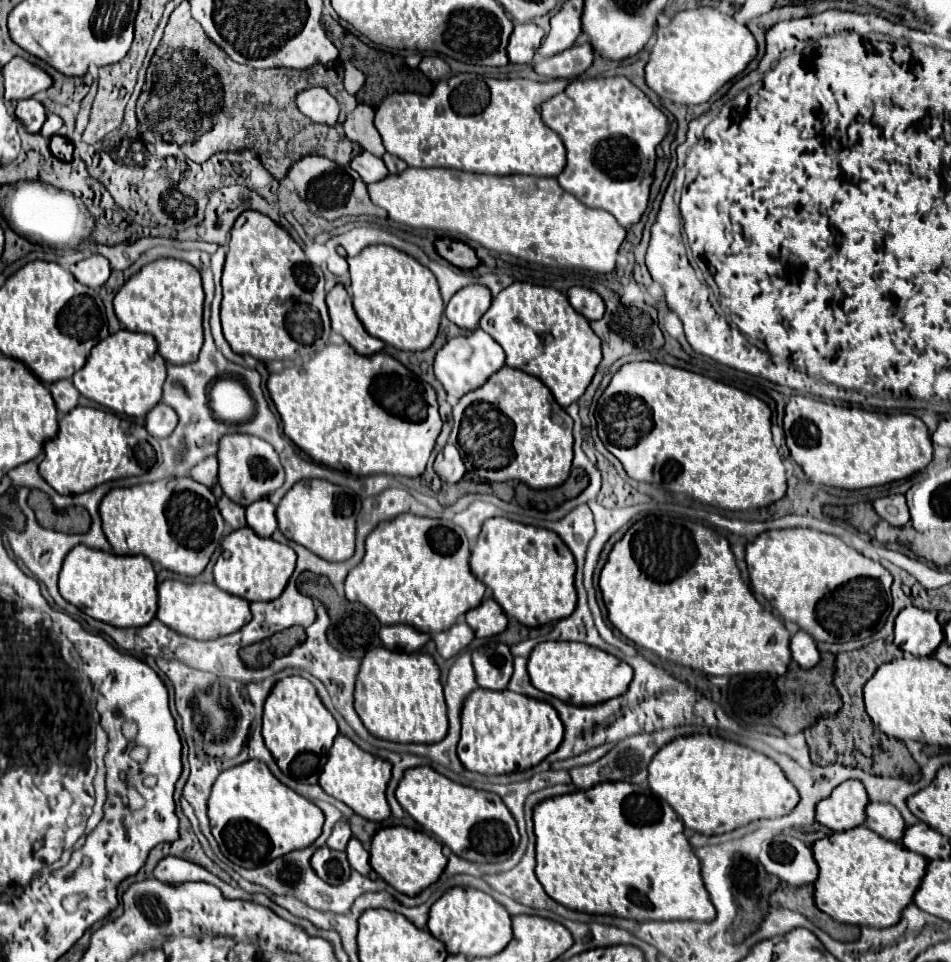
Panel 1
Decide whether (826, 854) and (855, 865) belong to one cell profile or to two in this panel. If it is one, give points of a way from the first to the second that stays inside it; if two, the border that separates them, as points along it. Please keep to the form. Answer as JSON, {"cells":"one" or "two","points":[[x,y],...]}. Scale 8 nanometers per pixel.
{"cells":"one","points":[[852,860]]}

